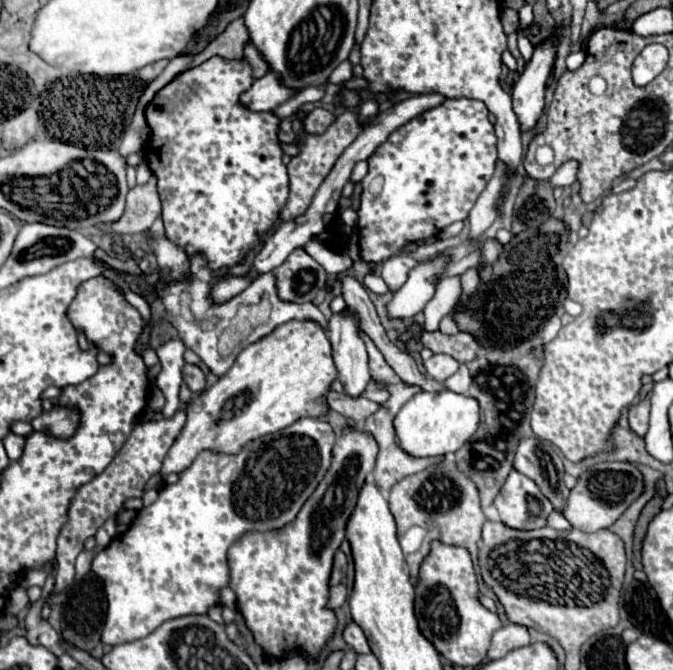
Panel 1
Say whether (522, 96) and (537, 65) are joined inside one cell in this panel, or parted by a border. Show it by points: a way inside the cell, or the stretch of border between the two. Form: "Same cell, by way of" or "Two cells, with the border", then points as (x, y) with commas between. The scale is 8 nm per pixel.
Same cell, by way of (531, 80)

